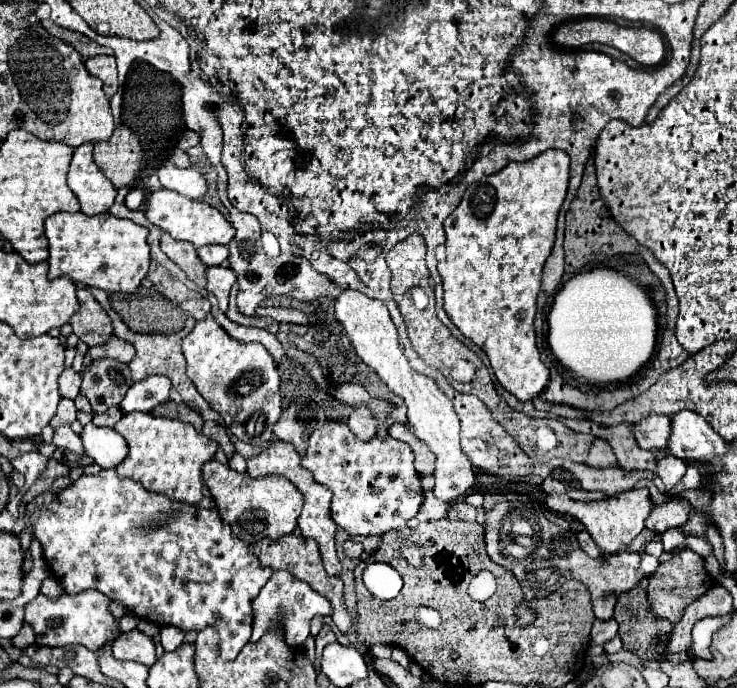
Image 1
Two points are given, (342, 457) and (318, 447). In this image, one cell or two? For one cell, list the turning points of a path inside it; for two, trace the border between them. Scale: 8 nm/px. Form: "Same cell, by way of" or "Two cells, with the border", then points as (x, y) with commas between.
Same cell, by way of (329, 443)

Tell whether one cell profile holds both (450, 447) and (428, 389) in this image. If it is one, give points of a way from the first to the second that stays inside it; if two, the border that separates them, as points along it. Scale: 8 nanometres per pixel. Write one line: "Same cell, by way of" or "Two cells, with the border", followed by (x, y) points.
Same cell, by way of (443, 442)

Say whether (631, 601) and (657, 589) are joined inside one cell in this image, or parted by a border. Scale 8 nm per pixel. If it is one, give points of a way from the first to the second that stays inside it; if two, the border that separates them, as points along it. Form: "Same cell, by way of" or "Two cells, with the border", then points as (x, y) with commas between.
Two cells, with the border (648, 578), (647, 597), (650, 601), (651, 609), (660, 618), (669, 620), (670, 622), (672, 622), (672, 624), (675, 625)

